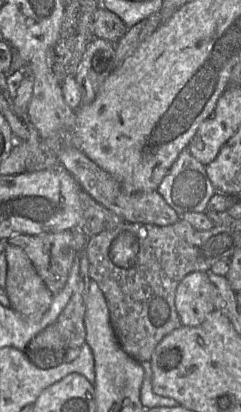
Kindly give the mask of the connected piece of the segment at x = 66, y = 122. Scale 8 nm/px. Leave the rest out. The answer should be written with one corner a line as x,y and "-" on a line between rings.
55,47
37,51
28,63
33,75
33,93
27,107
30,121
37,128
40,138
46,140
60,164
76,179
95,201
132,223
168,226
176,223
181,216
170,207
158,191
128,193
105,170
89,159
72,143
75,126
75,111
65,102
60,82
54,73

